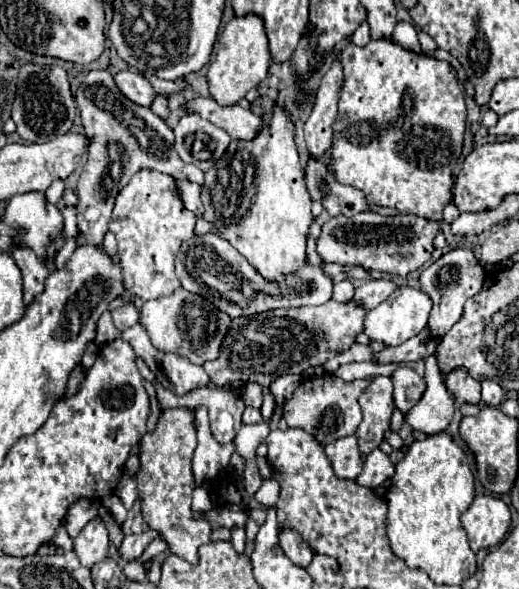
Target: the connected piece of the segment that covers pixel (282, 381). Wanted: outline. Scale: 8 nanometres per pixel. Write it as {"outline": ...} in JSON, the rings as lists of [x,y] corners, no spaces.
{"outline":[[[281,375],[271,383],[271,393],[277,401],[277,405],[283,405],[287,399],[291,399],[295,387],[301,383],[299,375]]]}

